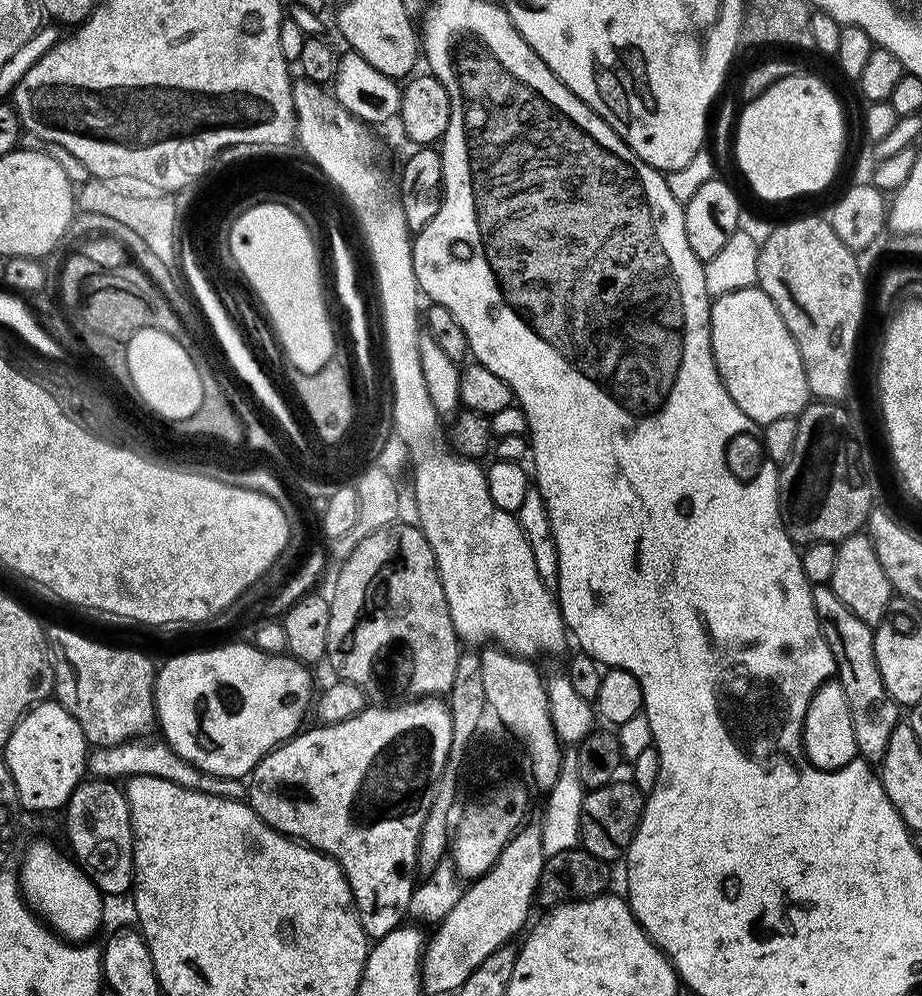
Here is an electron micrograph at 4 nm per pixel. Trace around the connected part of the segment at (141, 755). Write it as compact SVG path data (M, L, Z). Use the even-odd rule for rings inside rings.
M137 738L128 741L127 744L115 744L113 748L97 747L89 755L86 765L87 771L96 778L109 778L108 776L157 776L166 778L183 788L193 788L199 792L205 792L211 796L226 796L230 800L239 800L245 795L246 784L243 779L230 776L215 776L209 772L204 772L194 765L188 764L177 753L173 752L167 744L157 742L157 744L147 744L147 739Z

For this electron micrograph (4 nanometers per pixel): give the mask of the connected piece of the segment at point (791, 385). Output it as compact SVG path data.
M760 287L734 290L725 296L715 297L710 304L710 331L712 357L716 359L718 374L723 376L730 398L734 398L738 410L742 410L746 418L750 418L758 426L763 426L778 418L799 417L808 407L810 393L798 346L790 330L786 330L774 302L770 302L770 298Z

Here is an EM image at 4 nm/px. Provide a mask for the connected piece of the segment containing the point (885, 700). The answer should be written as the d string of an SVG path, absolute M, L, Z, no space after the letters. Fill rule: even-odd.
M817 583L813 587L812 601L822 634L836 660L836 672L848 699L848 709L852 712L852 725L860 755L869 762L879 761L890 742L894 726L901 719L901 709L892 701L890 694L886 694L882 674L872 674L872 668L876 665L873 625L862 622L862 618L858 618L858 614L854 614L854 610L850 610L827 583Z

